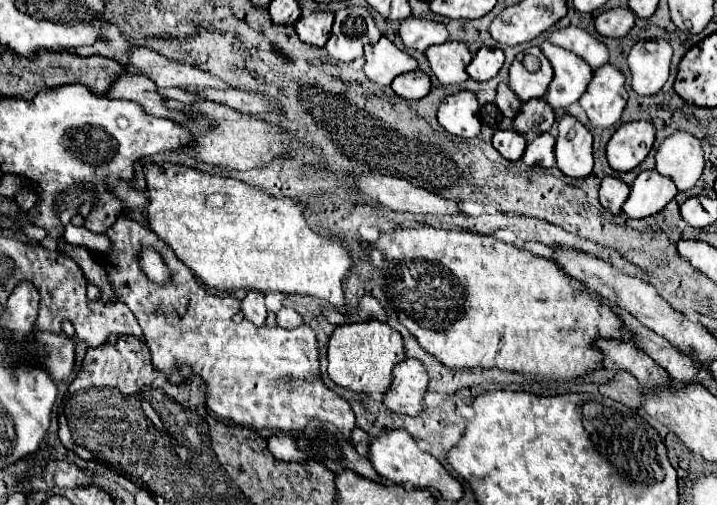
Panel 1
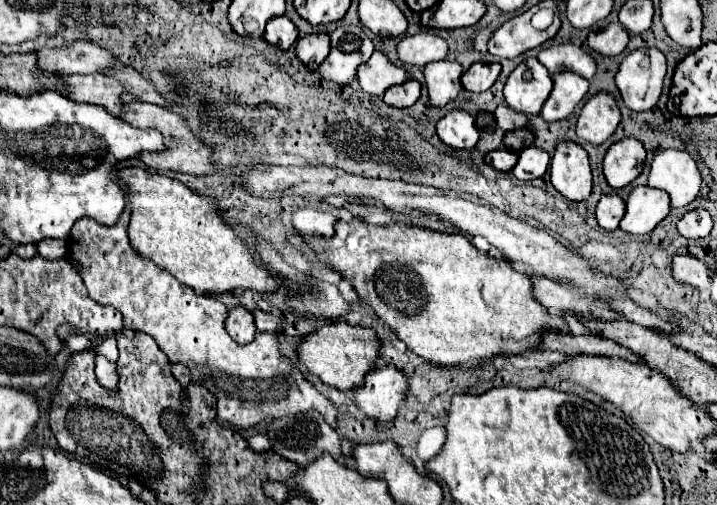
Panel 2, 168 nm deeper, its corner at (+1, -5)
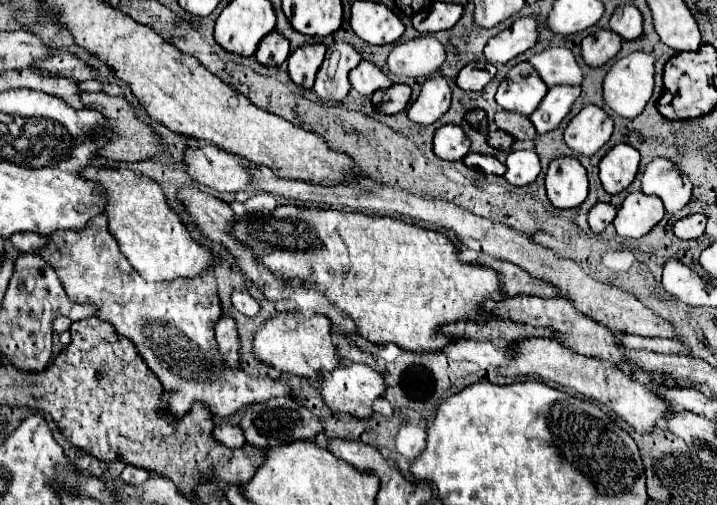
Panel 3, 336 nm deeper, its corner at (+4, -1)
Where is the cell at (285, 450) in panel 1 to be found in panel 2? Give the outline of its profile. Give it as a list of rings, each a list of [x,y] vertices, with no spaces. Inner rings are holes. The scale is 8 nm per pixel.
[[[254,434],[254,436],[250,436],[246,442],[248,442],[248,446],[250,446],[252,450],[256,450],[256,452],[270,450],[270,442],[268,442],[268,438],[266,438],[264,434]]]

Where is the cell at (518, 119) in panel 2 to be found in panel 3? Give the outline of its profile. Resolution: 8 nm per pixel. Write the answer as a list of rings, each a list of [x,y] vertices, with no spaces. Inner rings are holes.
[[[499,110],[495,114],[495,124],[517,140],[531,140],[537,134],[535,126],[531,124],[531,120],[527,116],[521,116],[521,114],[509,112],[509,110]]]

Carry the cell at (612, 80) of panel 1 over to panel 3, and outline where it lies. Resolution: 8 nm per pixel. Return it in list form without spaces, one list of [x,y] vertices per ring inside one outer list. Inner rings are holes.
[[[587,104],[565,128],[565,142],[571,150],[593,156],[611,138],[611,132],[611,116],[603,108]]]

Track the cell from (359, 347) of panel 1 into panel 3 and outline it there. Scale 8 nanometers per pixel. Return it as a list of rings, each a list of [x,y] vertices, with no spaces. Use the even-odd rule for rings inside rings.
[[[301,312],[277,314],[257,330],[253,340],[255,358],[269,362],[281,372],[291,372],[309,380],[321,378],[323,372],[335,370],[341,366],[341,356],[337,346],[331,342],[331,320],[323,314],[305,318]]]

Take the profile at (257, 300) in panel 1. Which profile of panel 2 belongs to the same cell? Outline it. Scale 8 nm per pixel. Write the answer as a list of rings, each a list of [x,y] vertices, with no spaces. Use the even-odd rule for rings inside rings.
[[[236,306],[234,310],[228,312],[226,330],[228,330],[228,336],[236,344],[248,344],[248,342],[252,342],[254,340],[254,332],[256,332],[252,314],[244,306]]]

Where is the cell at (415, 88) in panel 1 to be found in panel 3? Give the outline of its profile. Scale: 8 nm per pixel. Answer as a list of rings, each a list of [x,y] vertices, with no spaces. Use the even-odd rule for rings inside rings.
[[[393,84],[387,90],[377,90],[373,94],[373,104],[383,114],[401,112],[411,98],[411,88],[407,84]]]

